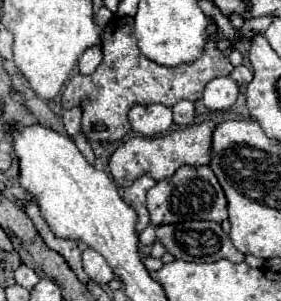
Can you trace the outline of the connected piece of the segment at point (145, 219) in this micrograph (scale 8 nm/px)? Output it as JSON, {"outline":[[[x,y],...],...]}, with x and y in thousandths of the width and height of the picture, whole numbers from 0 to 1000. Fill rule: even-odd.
{"outline":[[[509,585],[495,591],[488,605],[473,605],[466,618],[452,618],[438,631],[438,664],[473,684],[473,698],[495,711],[495,738],[488,738],[488,771],[509,771],[523,751],[530,751],[530,704],[523,704],[523,684],[516,684],[516,645],[530,625],[544,625],[559,605],[530,585]]]}

